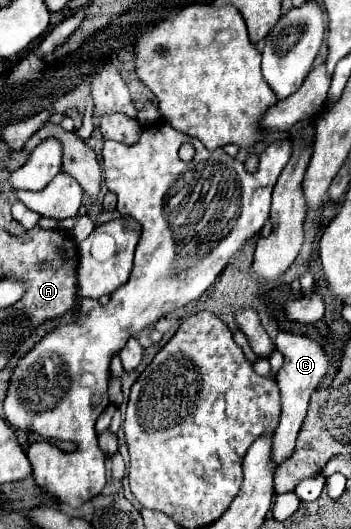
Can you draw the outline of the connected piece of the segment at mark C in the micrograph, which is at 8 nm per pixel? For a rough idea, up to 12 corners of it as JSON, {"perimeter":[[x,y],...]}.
{"perimeter":[[280,331],[282,415],[272,459],[294,451],[310,393],[330,357],[306,335]]}

